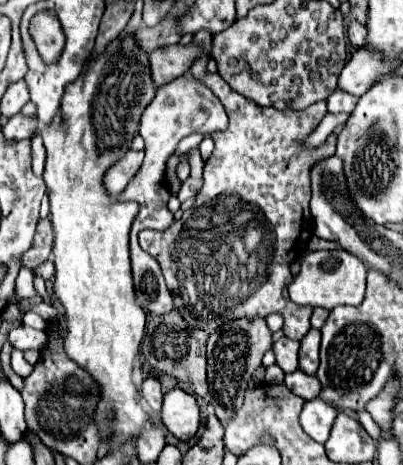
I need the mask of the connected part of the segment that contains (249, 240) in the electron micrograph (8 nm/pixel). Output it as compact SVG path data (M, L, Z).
M197 31L195 43L201 43L205 53L201 59L197 59L191 67L191 75L195 79L201 79L223 103L227 115L229 115L229 127L225 131L213 133L213 155L205 163L203 169L203 187L195 197L195 203L191 209L187 209L181 217L181 221L175 221L165 231L153 231L145 229L139 233L139 243L143 251L149 251L151 257L157 259L161 273L165 277L167 289L171 291L175 299L175 307L183 315L183 319L197 329L203 331L215 331L223 323L239 317L267 317L269 313L281 313L285 317L285 337L289 339L303 339L307 331L311 329L311 313L313 307L307 305L295 305L289 299L283 297L283 289L293 281L293 275L289 271L289 263L303 255L307 249L307 241L311 239L311 213L309 213L309 169L311 163L329 157L335 153L337 135L329 135L327 141L319 147L303 147L305 139L317 129L319 121L327 113L327 103L319 101L307 109L295 111L285 109L277 111L273 107L259 107L257 103L245 99L243 95L235 93L221 77L219 73L207 75L207 53L211 47L211 33L209 31Z

